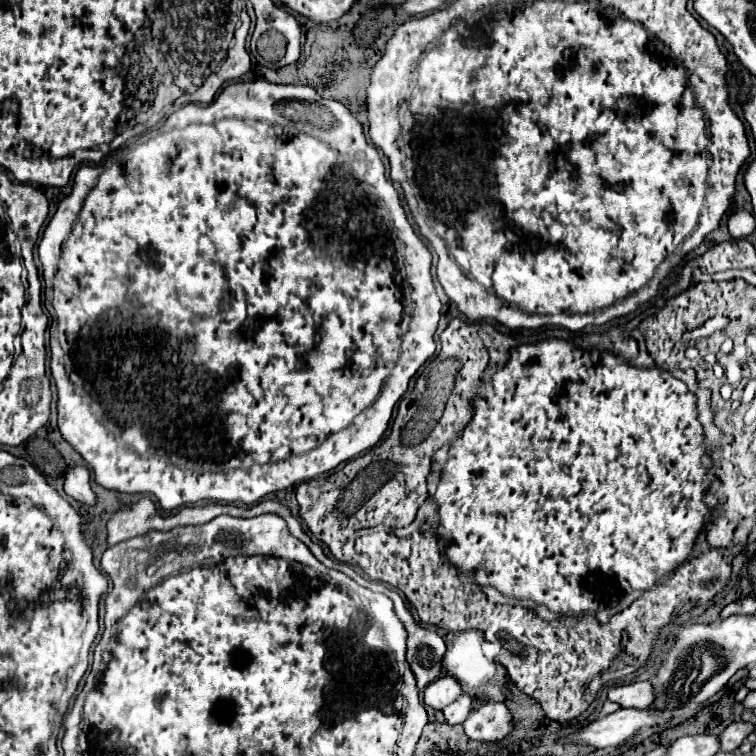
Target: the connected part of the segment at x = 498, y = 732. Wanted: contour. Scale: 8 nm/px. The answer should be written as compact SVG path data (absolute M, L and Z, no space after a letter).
M486 702L470 712L464 722L464 732L472 740L496 742L512 732L512 716L502 702Z

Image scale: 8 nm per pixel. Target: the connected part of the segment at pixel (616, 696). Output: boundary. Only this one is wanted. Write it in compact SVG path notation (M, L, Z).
M632 682L624 686L612 686L608 690L608 700L620 704L620 708L648 708L654 700L650 682Z

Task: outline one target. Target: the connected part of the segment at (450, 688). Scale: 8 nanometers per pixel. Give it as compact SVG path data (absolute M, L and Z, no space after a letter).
M440 676L430 686L426 686L424 702L428 706L436 708L436 710L442 710L452 700L456 700L456 696L460 696L460 694L462 694L462 688L460 688L460 684L456 680L448 678L448 676Z

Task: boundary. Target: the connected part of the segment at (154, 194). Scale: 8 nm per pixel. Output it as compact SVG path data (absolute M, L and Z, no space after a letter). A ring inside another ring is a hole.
M250 80L228 84L210 106L199 106L197 102L182 104L176 110L170 110L170 106L172 104L166 108L168 116L166 112L164 118L160 112L150 116L140 136L130 138L114 152L104 154L100 162L93 162L93 166L100 164L100 176L96 176L96 188L92 188L92 192L88 192L88 166L92 166L92 162L78 166L72 194L58 204L58 210L44 228L42 240L38 244L46 292L52 294L52 302L46 306L52 308L56 318L56 334L52 342L60 342L64 350L64 356L58 358L58 344L52 344L50 368L58 386L58 428L64 440L72 444L74 450L80 452L80 456L86 460L88 468L94 472L94 480L108 490L156 496L164 510L174 510L178 506L194 504L200 500L250 506L270 492L284 490L294 482L316 478L370 450L386 432L392 410L396 402L406 394L410 378L436 352L434 332L440 320L440 308L443 304L450 304L448 313L452 319L460 317L466 321L466 318L448 297L447 301L443 299L446 293L438 294L440 292L437 292L437 287L444 292L442 285L432 284L435 277L430 276L430 264L435 268L435 259L432 263L430 249L433 248L420 234L414 216L409 218L407 213L404 214L405 209L398 200L396 188L390 180L386 180L378 148L366 142L360 122L344 104L318 96L312 86L278 86L268 80ZM408 282L412 286L412 322L408 320L408 308L404 308ZM72 372L82 378L81 391L70 380Z

